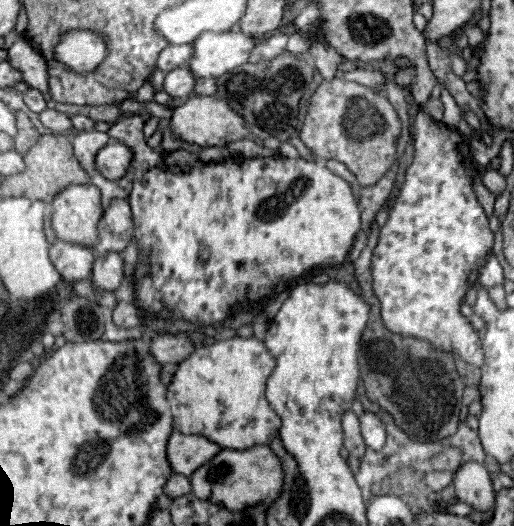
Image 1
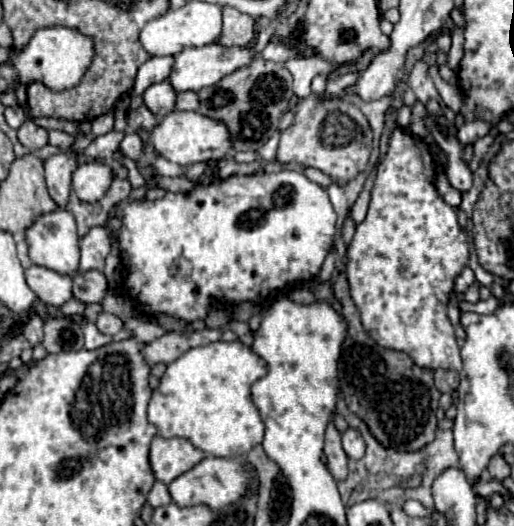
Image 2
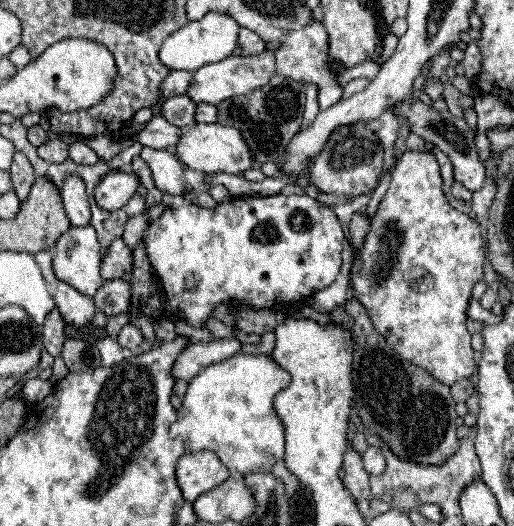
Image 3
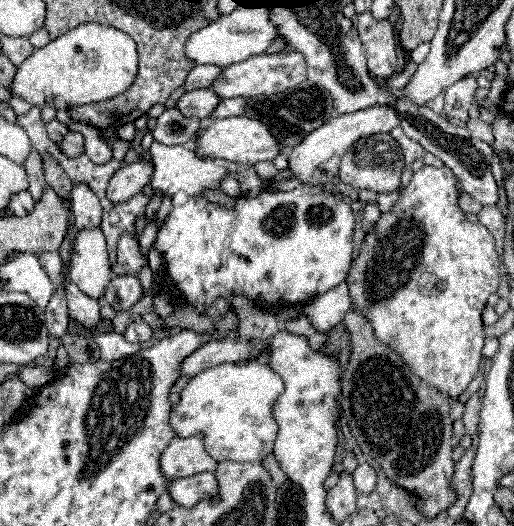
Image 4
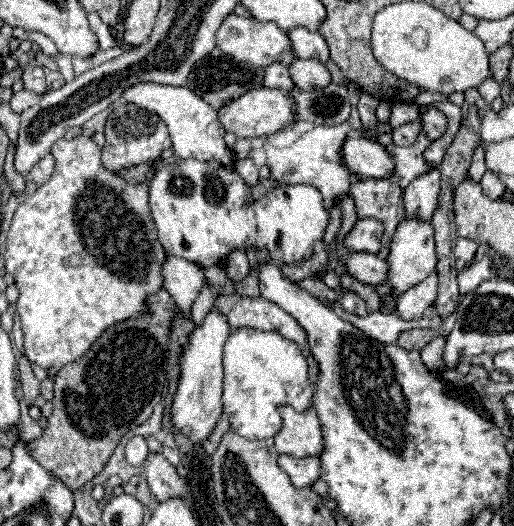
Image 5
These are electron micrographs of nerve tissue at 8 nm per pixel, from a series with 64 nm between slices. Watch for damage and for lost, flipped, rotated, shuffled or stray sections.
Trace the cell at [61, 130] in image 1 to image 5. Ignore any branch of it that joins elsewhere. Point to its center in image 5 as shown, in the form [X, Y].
[433, 123]

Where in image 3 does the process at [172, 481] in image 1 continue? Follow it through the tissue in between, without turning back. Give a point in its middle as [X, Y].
[186, 517]

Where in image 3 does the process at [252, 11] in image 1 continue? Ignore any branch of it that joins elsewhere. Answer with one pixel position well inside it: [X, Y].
[251, 45]

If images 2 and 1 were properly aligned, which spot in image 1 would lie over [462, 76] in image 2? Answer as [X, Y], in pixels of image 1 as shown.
[494, 75]

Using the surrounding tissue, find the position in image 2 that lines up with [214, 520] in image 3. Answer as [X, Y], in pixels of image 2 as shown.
[189, 500]

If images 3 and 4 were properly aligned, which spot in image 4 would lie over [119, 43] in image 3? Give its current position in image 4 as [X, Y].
[139, 35]

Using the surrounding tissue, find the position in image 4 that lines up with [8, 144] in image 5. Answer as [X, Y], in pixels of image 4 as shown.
[501, 175]

